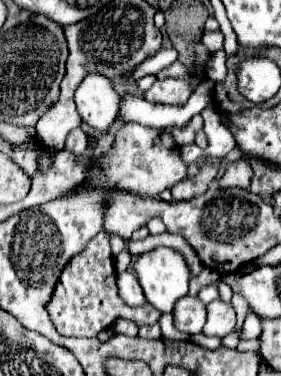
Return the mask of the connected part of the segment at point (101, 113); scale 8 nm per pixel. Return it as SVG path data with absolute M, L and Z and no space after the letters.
M95 73L87 75L75 91L75 103L77 113L89 127L103 135L111 131L119 113L119 95L107 77Z

